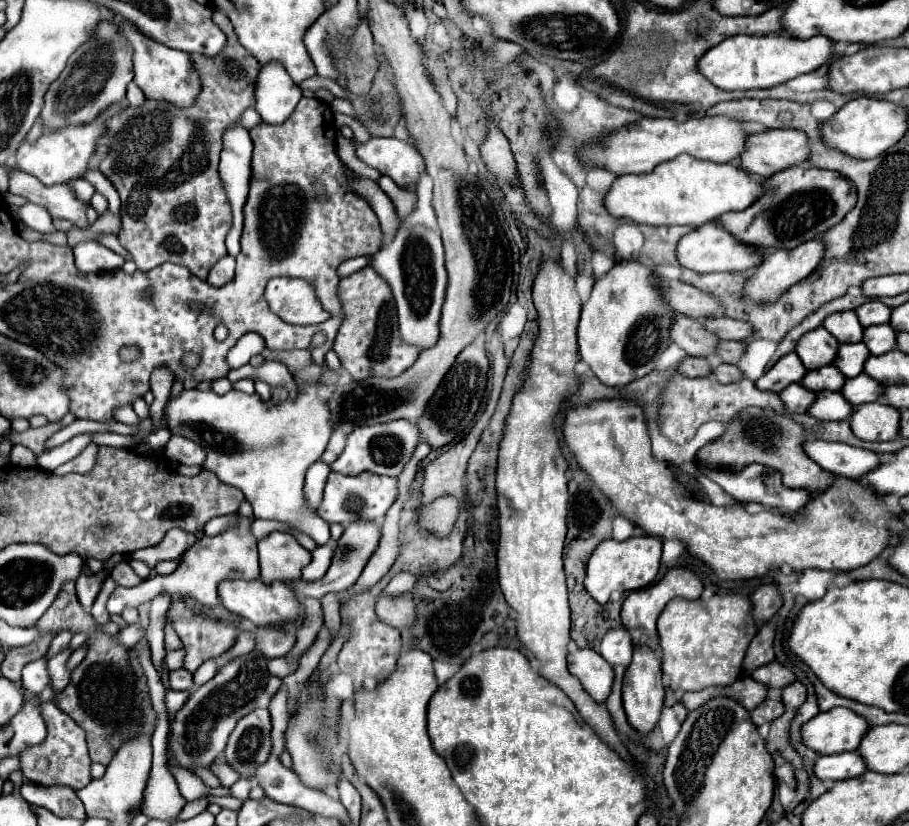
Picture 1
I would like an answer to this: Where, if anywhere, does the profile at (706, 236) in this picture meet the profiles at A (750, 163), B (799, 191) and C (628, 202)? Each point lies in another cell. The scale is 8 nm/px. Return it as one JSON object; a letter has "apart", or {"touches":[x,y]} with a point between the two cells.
{"A":"apart","B":{"touches":[736,238]},"C":{"touches":[704,223]}}

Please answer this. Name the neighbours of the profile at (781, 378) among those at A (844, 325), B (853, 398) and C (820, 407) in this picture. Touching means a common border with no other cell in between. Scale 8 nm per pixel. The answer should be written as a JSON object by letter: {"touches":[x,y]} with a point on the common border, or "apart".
{"A":"apart","B":"apart","C":"apart"}

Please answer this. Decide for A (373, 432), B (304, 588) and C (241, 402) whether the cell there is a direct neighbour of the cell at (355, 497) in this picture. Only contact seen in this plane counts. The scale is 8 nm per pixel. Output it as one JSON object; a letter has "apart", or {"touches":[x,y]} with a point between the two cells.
{"A":{"touches":[362,472]},"B":{"touches":[362,519]},"C":{"touches":[321,517]}}

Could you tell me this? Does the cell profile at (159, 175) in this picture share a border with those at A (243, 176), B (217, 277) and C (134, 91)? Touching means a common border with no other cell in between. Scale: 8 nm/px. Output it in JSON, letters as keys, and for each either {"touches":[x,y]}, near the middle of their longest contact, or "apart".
{"A":{"touches":[224,186]},"B":{"touches":[214,264]},"C":{"touches":[136,105]}}

